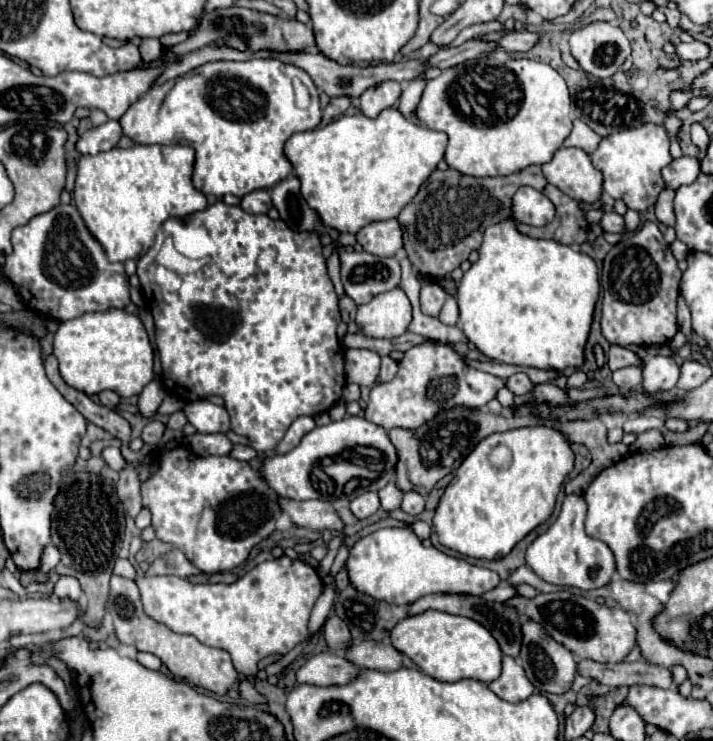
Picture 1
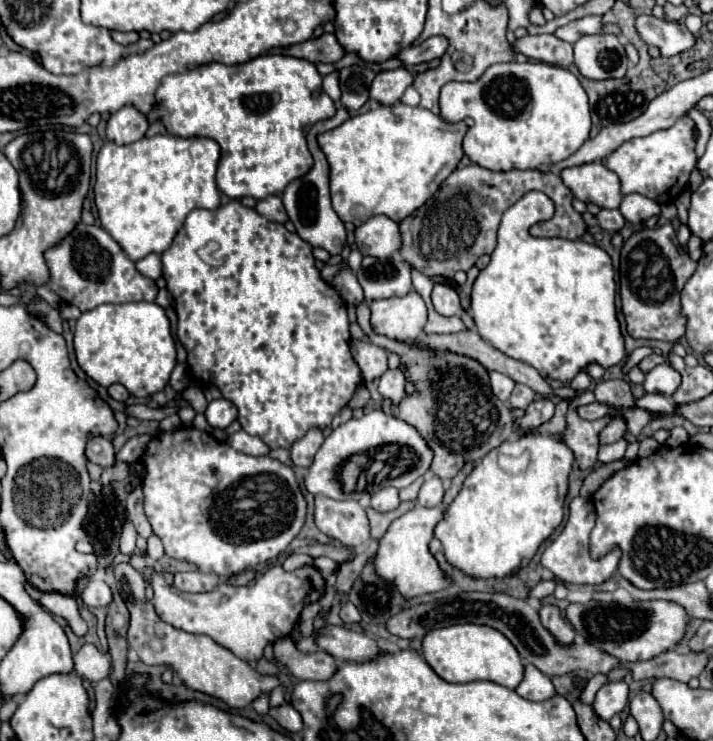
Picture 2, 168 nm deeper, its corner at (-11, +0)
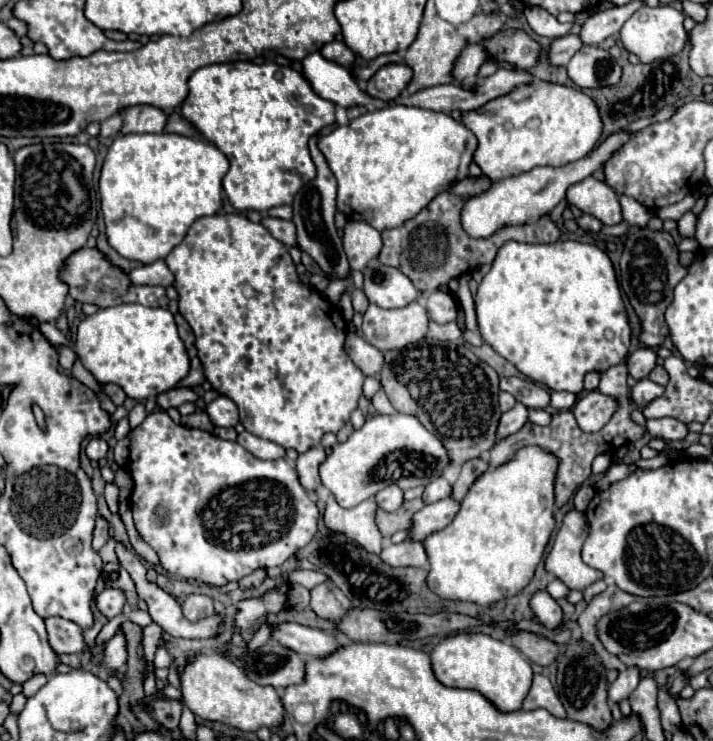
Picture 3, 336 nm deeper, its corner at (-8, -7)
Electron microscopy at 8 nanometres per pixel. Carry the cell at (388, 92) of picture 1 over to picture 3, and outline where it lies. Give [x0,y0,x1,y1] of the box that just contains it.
[366,64,412,102]

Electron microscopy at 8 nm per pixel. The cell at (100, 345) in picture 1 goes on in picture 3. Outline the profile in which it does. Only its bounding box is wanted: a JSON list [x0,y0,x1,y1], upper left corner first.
[74,304,190,402]

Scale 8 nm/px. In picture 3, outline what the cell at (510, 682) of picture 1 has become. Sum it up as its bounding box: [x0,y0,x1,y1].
[522,674,566,718]

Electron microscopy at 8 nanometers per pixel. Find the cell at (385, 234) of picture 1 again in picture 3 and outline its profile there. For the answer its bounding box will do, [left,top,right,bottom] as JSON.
[342,222,382,270]

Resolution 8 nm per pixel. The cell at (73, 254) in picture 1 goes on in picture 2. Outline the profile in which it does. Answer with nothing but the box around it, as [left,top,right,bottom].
[45,223,157,311]

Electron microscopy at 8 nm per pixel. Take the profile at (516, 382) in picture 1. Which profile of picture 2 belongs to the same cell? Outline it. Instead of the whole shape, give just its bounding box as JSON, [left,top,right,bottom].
[509,385,535,409]

